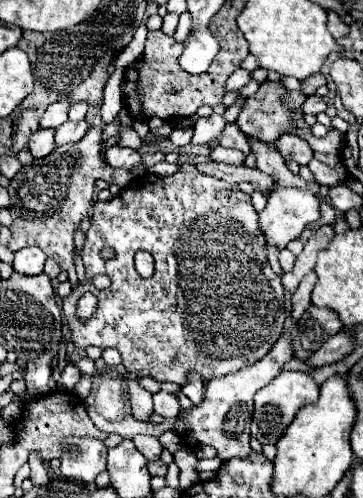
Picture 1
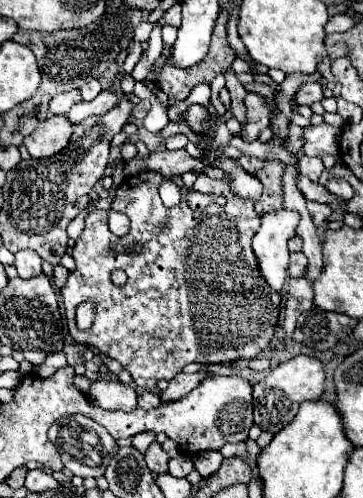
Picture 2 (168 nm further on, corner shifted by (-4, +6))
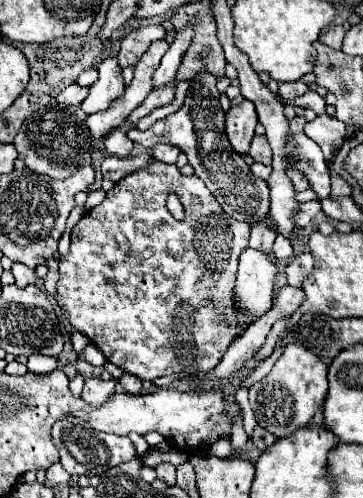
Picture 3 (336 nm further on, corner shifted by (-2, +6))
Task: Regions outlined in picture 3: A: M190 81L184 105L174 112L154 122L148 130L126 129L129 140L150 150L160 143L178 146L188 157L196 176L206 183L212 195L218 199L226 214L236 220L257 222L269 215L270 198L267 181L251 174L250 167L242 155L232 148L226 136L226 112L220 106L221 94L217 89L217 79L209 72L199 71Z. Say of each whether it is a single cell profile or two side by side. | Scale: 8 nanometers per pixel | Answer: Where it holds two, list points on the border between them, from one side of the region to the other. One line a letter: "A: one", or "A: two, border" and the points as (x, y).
A: one

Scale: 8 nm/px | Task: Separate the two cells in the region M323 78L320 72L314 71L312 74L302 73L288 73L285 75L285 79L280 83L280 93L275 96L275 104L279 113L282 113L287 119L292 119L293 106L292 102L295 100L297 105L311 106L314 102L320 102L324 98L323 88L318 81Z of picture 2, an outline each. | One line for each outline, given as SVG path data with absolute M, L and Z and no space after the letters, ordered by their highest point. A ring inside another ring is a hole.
M314 71L312 74L288 73L285 79L280 83L280 93L275 96L275 104L279 113L282 113L287 119L292 119L293 106L296 91L299 91L300 85L318 82L322 77L320 72Z
M311 82L300 85L299 91L296 91L295 102L297 105L311 106L314 102L320 102L324 98L323 88L318 82Z

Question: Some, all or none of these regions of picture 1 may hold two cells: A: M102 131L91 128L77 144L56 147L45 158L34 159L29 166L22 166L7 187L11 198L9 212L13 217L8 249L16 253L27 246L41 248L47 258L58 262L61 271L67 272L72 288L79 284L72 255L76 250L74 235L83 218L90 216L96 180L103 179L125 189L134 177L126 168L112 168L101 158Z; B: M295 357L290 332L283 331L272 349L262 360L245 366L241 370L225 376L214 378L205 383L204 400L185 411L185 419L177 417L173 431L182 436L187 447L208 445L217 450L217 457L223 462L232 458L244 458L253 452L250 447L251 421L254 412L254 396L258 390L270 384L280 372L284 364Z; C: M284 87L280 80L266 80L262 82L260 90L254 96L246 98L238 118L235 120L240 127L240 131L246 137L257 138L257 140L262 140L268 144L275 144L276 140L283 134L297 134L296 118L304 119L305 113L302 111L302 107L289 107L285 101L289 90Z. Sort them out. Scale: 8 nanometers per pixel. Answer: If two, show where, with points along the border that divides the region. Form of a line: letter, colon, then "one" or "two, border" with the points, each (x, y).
A: one
B: one
C: one

